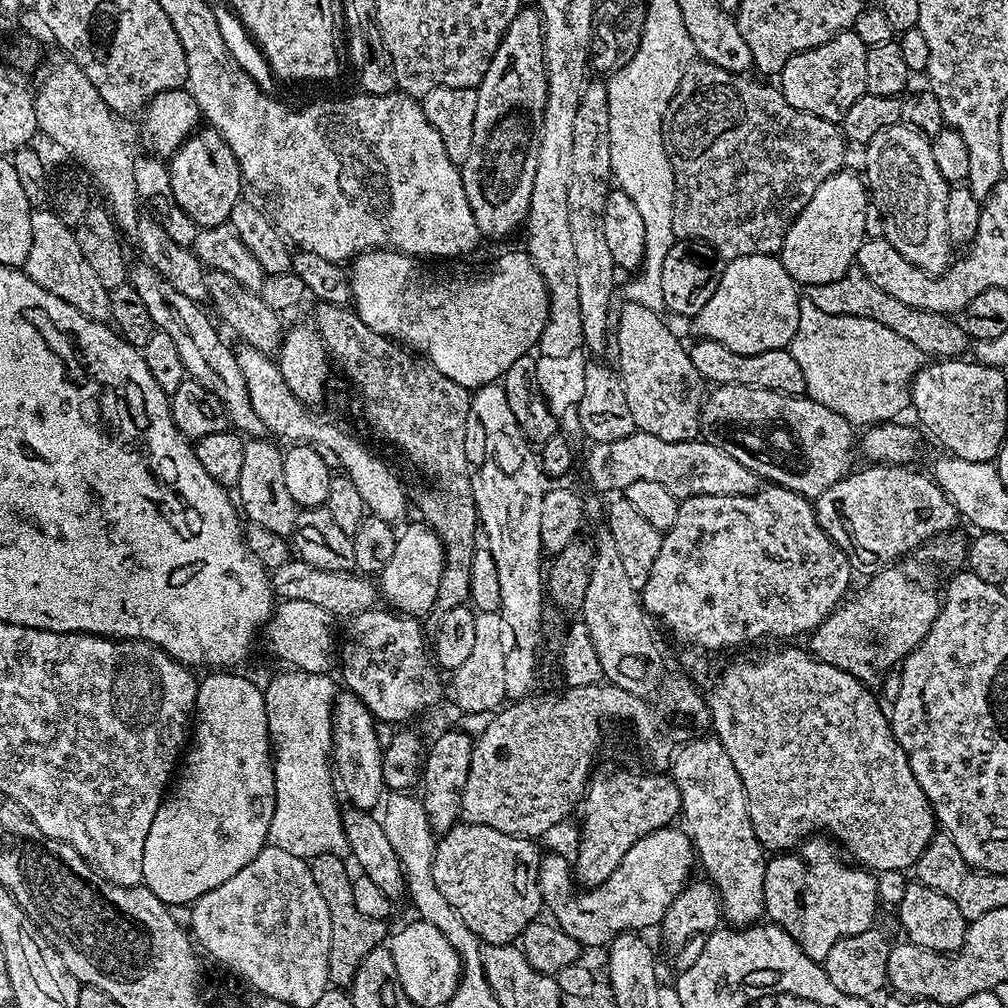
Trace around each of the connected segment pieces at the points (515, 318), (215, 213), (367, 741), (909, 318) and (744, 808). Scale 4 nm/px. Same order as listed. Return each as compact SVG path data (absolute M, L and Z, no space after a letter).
M382 247L365 250L351 261L350 304L370 330L403 342L446 374L446 378L469 390L499 381L518 358L533 351L548 318L548 291L527 251L502 253L493 262L488 276L452 276L449 280L423 268L415 258L407 251Z
M204 126L195 134L189 136L182 147L173 152L167 161L170 190L174 202L178 202L178 206L196 224L197 229L213 228L220 224L220 176L232 178L232 176L228 176L226 170L222 170L224 168L222 166L224 164L222 162L222 158L224 158L222 148L225 148L226 145L228 143L215 128Z
M349 690L336 693L332 705L332 754L331 763L334 765L335 779L344 786L344 792L349 796L355 807L365 810L375 809L380 795L385 795L382 766L384 748L382 740L376 733L378 720L363 701Z
M855 266L848 269L842 277L821 284L809 284L806 288L806 298L818 310L835 316L861 316L882 322L882 326L890 326L896 334L910 338L914 346L918 346L928 358L956 358L967 344L970 344L965 329L955 324L955 319L938 312L924 312L921 308L906 306L906 302L898 302L894 294L886 294L886 290L878 290L861 268Z
M715 735L703 736L689 739L685 743L689 744L675 753L670 780L680 791L682 820L688 823L686 831L695 845L699 863L704 863L708 871L707 879L714 882L723 919L732 926L752 926L759 916L765 915L766 849L754 834L746 790L738 770L734 770L734 762L730 762L730 754L726 754L726 746Z

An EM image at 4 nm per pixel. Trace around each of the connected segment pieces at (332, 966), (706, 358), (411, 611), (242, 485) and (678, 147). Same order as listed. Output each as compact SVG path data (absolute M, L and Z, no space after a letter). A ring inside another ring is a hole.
M323 852L311 857L310 867L314 874L314 882L318 882L318 890L326 901L326 910L330 910L330 954L328 955L328 982L341 990L351 985L356 976L358 966L370 954L370 950L381 947L389 935L388 924L382 920L366 918L354 906L354 894L352 893L353 877L348 876L348 868L341 857Z
M703 338L697 339L695 342L696 345L691 345L690 355L696 367L696 373L705 381L712 380L713 385L741 384L778 391L790 396L804 396L808 391L802 366L794 360L788 348L766 350L762 354L738 354L734 350L730 350L730 346L722 346L722 342Z
M417 520L397 535L393 557L378 574L379 595L395 613L418 616L428 610L430 612L435 607L443 569L444 547L441 540L427 524Z
M248 438L244 441L242 450L242 478L238 478L235 491L240 492L238 504L248 515L247 519L264 526L280 537L291 537L296 530L298 509L294 498L290 498L290 490L286 490L286 477L282 475L284 452L276 449L264 438Z
M693 62L682 74L682 82L668 104L668 115L664 118L664 149L668 152L668 161L672 163L672 173L676 179L674 194L674 234L685 240L699 240L701 244L709 244L716 251L721 261L737 260L743 256L770 256L779 253L782 242L786 238L788 228L796 221L796 216L814 198L814 190L826 182L835 172L845 167L844 133L833 121L818 118L806 110L798 110L786 102L779 87L763 84L760 80L751 80L748 74L722 70L722 66L714 66L707 62Z

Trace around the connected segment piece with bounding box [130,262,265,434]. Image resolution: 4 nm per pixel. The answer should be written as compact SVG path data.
M140 262L137 268L135 265L131 269L130 282L134 290L138 290L146 310L150 310L153 325L159 331L170 334L174 346L178 346L178 355L182 358L185 373L199 383L205 392L214 396L221 405L224 403L223 411L241 433L263 433L265 426L251 405L247 382L243 378L237 353L231 352L227 342L216 333L215 326L200 309L203 307L197 301L186 298L184 294L178 294L174 286L170 286L166 278L162 278L162 274L147 262Z

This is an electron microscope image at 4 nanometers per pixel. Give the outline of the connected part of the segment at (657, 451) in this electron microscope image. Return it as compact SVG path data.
M639 430L609 444L593 443L588 452L588 476L602 491L623 490L630 482L659 482L680 500L692 496L751 496L757 491L758 477L746 470L742 462L730 458L702 438L668 442Z

